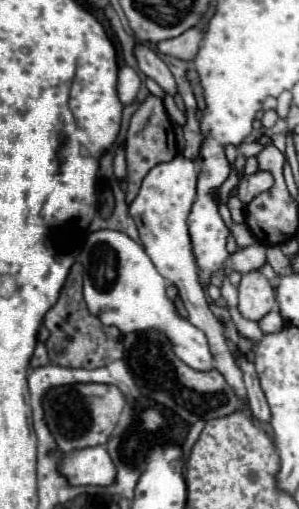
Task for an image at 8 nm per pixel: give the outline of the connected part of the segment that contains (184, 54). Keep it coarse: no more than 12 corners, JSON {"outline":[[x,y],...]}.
{"outline":[[187,29],[179,37],[157,43],[165,55],[193,61],[203,31]]}

